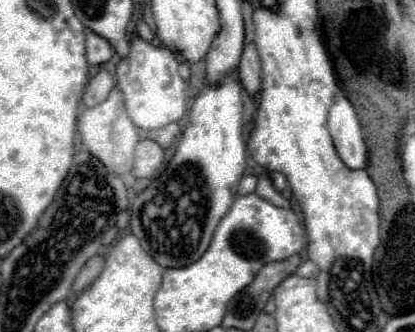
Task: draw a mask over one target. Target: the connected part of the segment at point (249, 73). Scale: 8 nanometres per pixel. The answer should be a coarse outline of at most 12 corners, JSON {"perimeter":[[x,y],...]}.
{"perimeter":[[253,41],[245,43],[239,79],[249,95],[261,87],[261,65]]}

